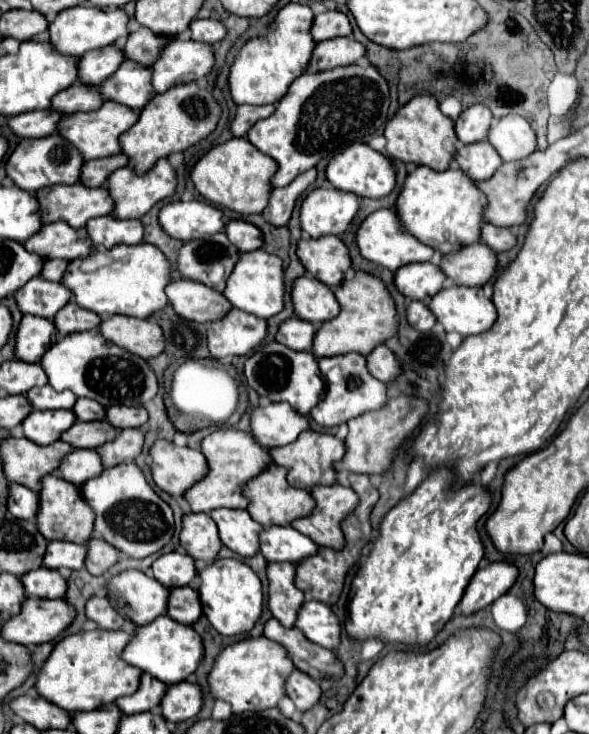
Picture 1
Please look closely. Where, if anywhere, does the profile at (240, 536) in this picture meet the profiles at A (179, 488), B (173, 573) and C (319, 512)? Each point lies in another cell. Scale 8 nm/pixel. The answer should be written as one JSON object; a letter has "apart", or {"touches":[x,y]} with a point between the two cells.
{"A":"apart","B":"apart","C":"apart"}

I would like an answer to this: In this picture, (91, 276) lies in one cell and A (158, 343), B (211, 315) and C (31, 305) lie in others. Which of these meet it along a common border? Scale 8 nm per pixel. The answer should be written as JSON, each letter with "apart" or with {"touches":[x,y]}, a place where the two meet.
{"A":{"touches":[127,315]},"B":{"touches":[166,295]},"C":{"touches":[68,288]}}

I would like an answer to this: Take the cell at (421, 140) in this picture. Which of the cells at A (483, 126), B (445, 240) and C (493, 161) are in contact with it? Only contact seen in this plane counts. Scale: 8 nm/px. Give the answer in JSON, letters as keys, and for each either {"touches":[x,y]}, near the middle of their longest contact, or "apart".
{"A":{"touches":[455,132]},"B":{"touches":[433,168]},"C":{"touches":[456,152]}}

